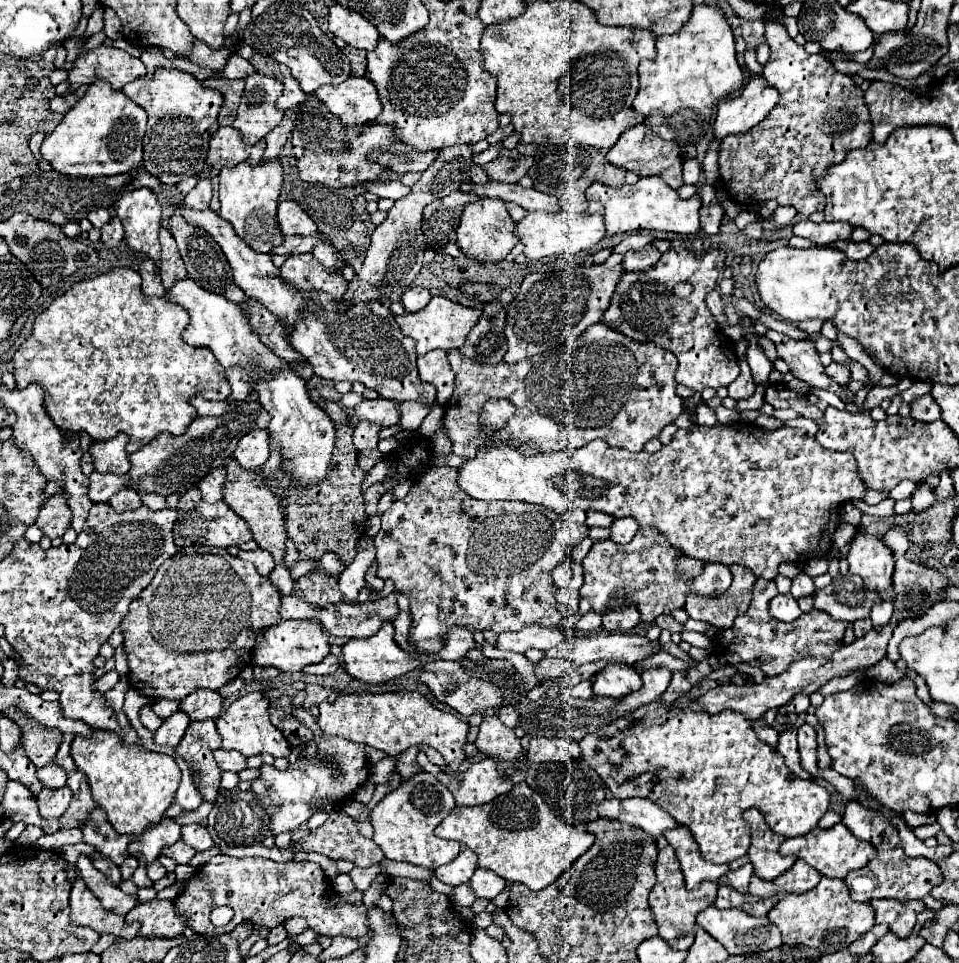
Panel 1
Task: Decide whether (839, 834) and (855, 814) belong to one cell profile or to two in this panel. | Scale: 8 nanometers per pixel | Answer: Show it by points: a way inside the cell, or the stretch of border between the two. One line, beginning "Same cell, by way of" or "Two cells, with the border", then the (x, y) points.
Two cells, with the border (842, 822), (858, 839), (871, 843), (877, 853), (877, 857), (872, 859), (868, 865), (862, 867), (862, 870), (852, 871), (844, 880)

